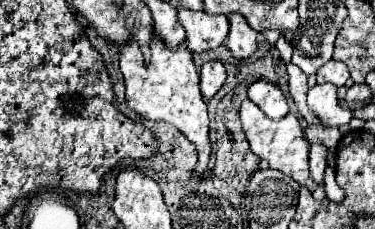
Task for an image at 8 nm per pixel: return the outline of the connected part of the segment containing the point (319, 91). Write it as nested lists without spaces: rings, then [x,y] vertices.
[[[317,84],[307,94],[309,110],[321,120],[321,126],[341,126],[353,118],[353,110],[341,108],[337,88],[331,84]]]

